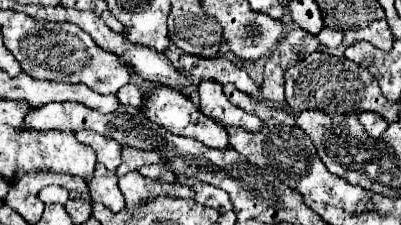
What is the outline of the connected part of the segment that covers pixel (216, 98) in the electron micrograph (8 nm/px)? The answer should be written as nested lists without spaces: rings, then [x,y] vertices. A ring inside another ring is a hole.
[[[204,80],[200,86],[200,110],[204,116],[230,126],[230,128],[242,128],[250,134],[256,134],[264,128],[264,122],[256,114],[248,114],[234,104],[228,102],[228,98],[222,92],[222,84],[214,80]]]

